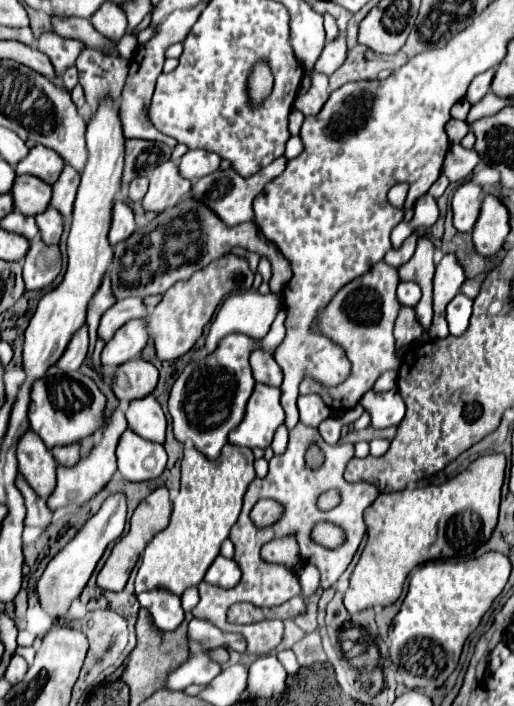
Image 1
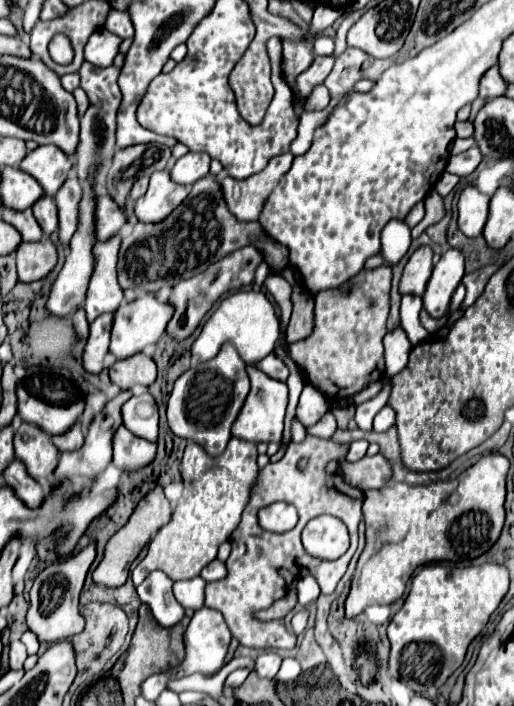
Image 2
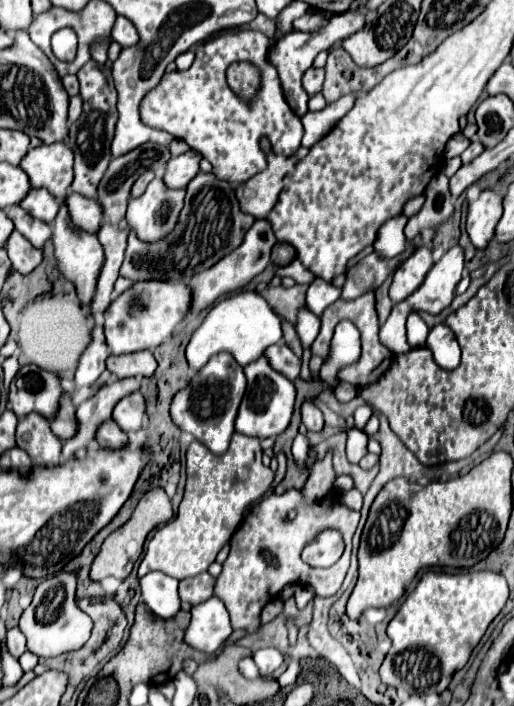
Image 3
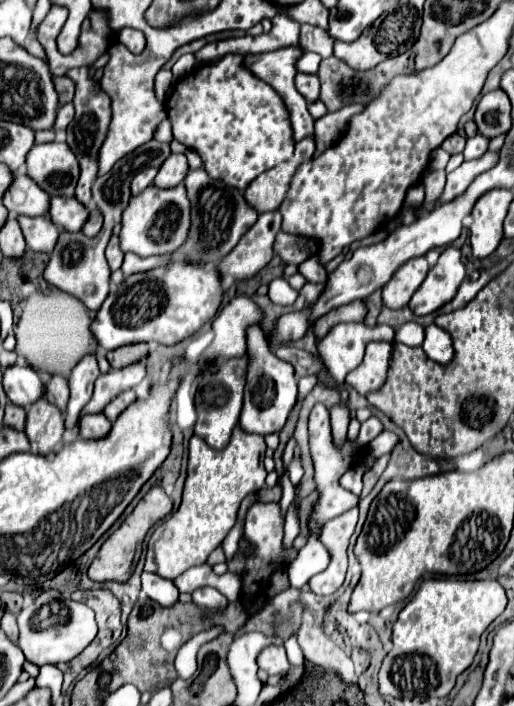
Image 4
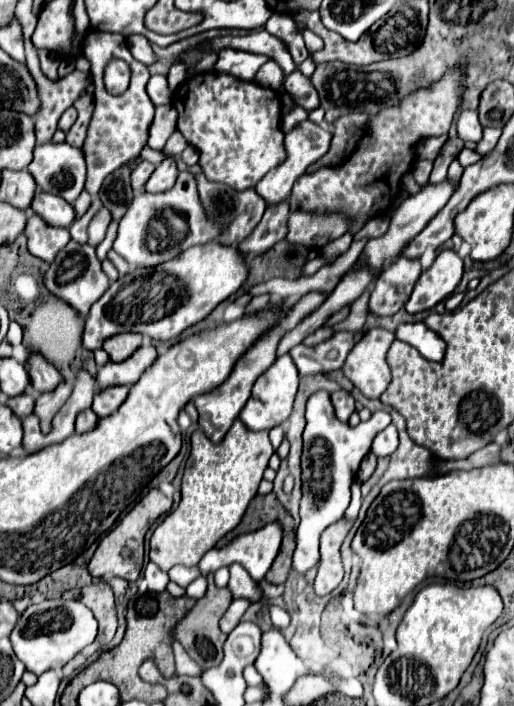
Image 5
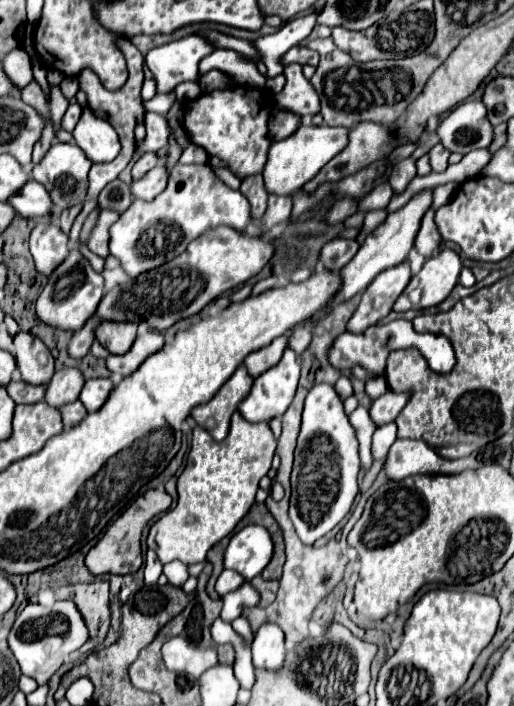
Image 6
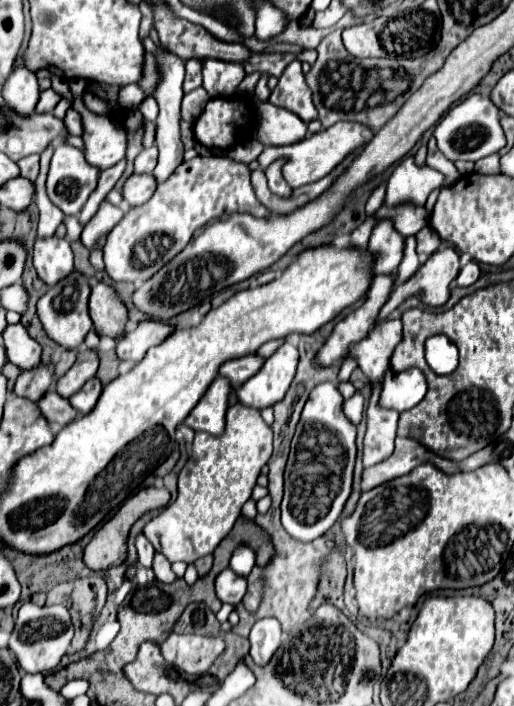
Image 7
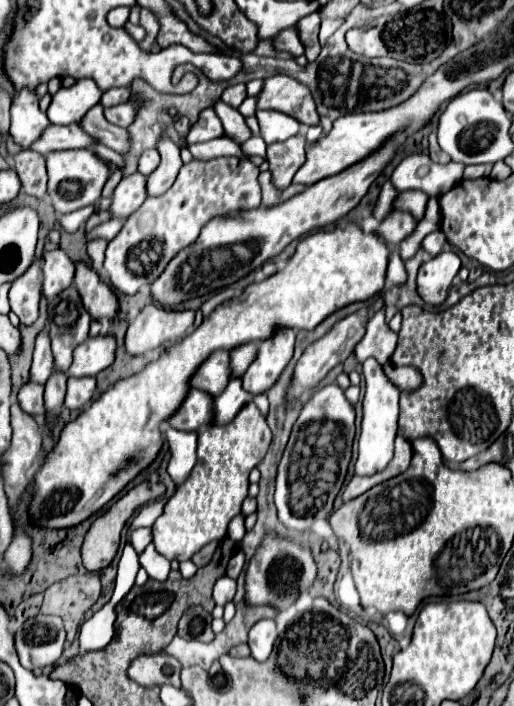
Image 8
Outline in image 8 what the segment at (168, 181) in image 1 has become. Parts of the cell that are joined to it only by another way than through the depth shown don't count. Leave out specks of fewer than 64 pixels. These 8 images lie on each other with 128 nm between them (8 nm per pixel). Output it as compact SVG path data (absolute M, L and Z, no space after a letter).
M214 158L208 162L192 160L190 164L184 164L172 188L164 196L146 198L146 202L124 222L120 234L110 240L104 260L110 284L124 294L136 294L140 286L152 284L182 248L198 238L202 226L210 218L260 206L258 174L258 166L238 158Z

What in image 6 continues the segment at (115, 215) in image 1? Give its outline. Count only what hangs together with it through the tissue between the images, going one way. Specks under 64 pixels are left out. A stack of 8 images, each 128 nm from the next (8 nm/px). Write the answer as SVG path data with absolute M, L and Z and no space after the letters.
M28 180L28 184L24 184L24 188L20 188L20 192L16 192L16 196L12 196L8 202L22 218L46 216L52 208L52 200L46 188L36 180Z

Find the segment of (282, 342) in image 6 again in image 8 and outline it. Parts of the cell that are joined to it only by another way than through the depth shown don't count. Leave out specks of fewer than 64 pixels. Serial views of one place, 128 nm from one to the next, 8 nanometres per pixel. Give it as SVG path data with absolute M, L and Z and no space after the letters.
M220 350L212 352L212 356L208 356L208 360L200 364L200 368L196 368L190 384L192 388L208 392L212 398L216 398L226 388L228 380L230 380L230 358L228 352Z

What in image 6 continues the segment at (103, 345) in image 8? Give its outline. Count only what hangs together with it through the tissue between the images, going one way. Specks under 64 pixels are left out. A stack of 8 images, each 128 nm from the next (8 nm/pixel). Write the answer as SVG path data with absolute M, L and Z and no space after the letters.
M78 368L58 370L48 382L46 402L54 408L60 408L62 404L68 404L68 402L76 402L80 396L82 384L84 384L84 376Z

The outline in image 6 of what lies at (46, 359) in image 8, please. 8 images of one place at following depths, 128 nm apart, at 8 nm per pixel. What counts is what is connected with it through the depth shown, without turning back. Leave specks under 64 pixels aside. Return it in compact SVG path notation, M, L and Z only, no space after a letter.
M14 376L12 384L8 384L6 388L16 404L36 404L36 402L42 402L46 394L44 386L30 386L20 376Z

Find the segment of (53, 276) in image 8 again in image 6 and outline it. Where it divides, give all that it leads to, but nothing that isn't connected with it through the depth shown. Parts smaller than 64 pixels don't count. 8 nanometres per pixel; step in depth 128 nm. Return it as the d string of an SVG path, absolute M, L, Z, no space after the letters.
M38 220L30 234L30 252L36 262L36 270L50 276L68 256L68 236L60 230L58 222Z

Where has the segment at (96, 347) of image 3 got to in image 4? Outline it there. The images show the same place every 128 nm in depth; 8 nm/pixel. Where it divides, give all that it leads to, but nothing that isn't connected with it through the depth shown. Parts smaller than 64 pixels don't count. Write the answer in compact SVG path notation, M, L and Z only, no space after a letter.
M94 354L84 356L72 370L70 374L70 400L66 408L66 430L72 430L78 424L82 408L88 404L92 398L92 388L94 380L100 376L98 362Z

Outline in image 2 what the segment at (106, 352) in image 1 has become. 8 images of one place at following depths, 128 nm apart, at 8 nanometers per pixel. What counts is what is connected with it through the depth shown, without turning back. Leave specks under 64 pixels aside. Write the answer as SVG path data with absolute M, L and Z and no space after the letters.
M144 294L128 304L120 304L120 308L114 312L114 320L112 320L110 354L116 360L122 360L122 358L142 352L148 344L156 344L158 338L166 332L166 324L170 318L172 318L172 306L168 302L158 300L156 294Z

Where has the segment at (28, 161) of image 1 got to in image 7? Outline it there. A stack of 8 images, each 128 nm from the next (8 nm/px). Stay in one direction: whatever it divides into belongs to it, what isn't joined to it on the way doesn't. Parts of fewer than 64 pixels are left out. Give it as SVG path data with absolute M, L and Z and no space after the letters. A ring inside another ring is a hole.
M58 144L50 162L50 172L46 180L48 198L68 216L80 214L88 196L98 184L100 170L90 166L84 152L70 146ZM72 178L72 180L66 180Z

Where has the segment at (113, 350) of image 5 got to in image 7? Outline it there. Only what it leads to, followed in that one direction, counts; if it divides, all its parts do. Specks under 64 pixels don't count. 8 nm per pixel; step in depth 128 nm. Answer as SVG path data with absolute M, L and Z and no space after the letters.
M92 282L90 288L92 292L88 308L90 308L90 318L94 322L94 330L100 336L110 336L110 338L120 336L124 332L128 314L118 292L104 282Z

